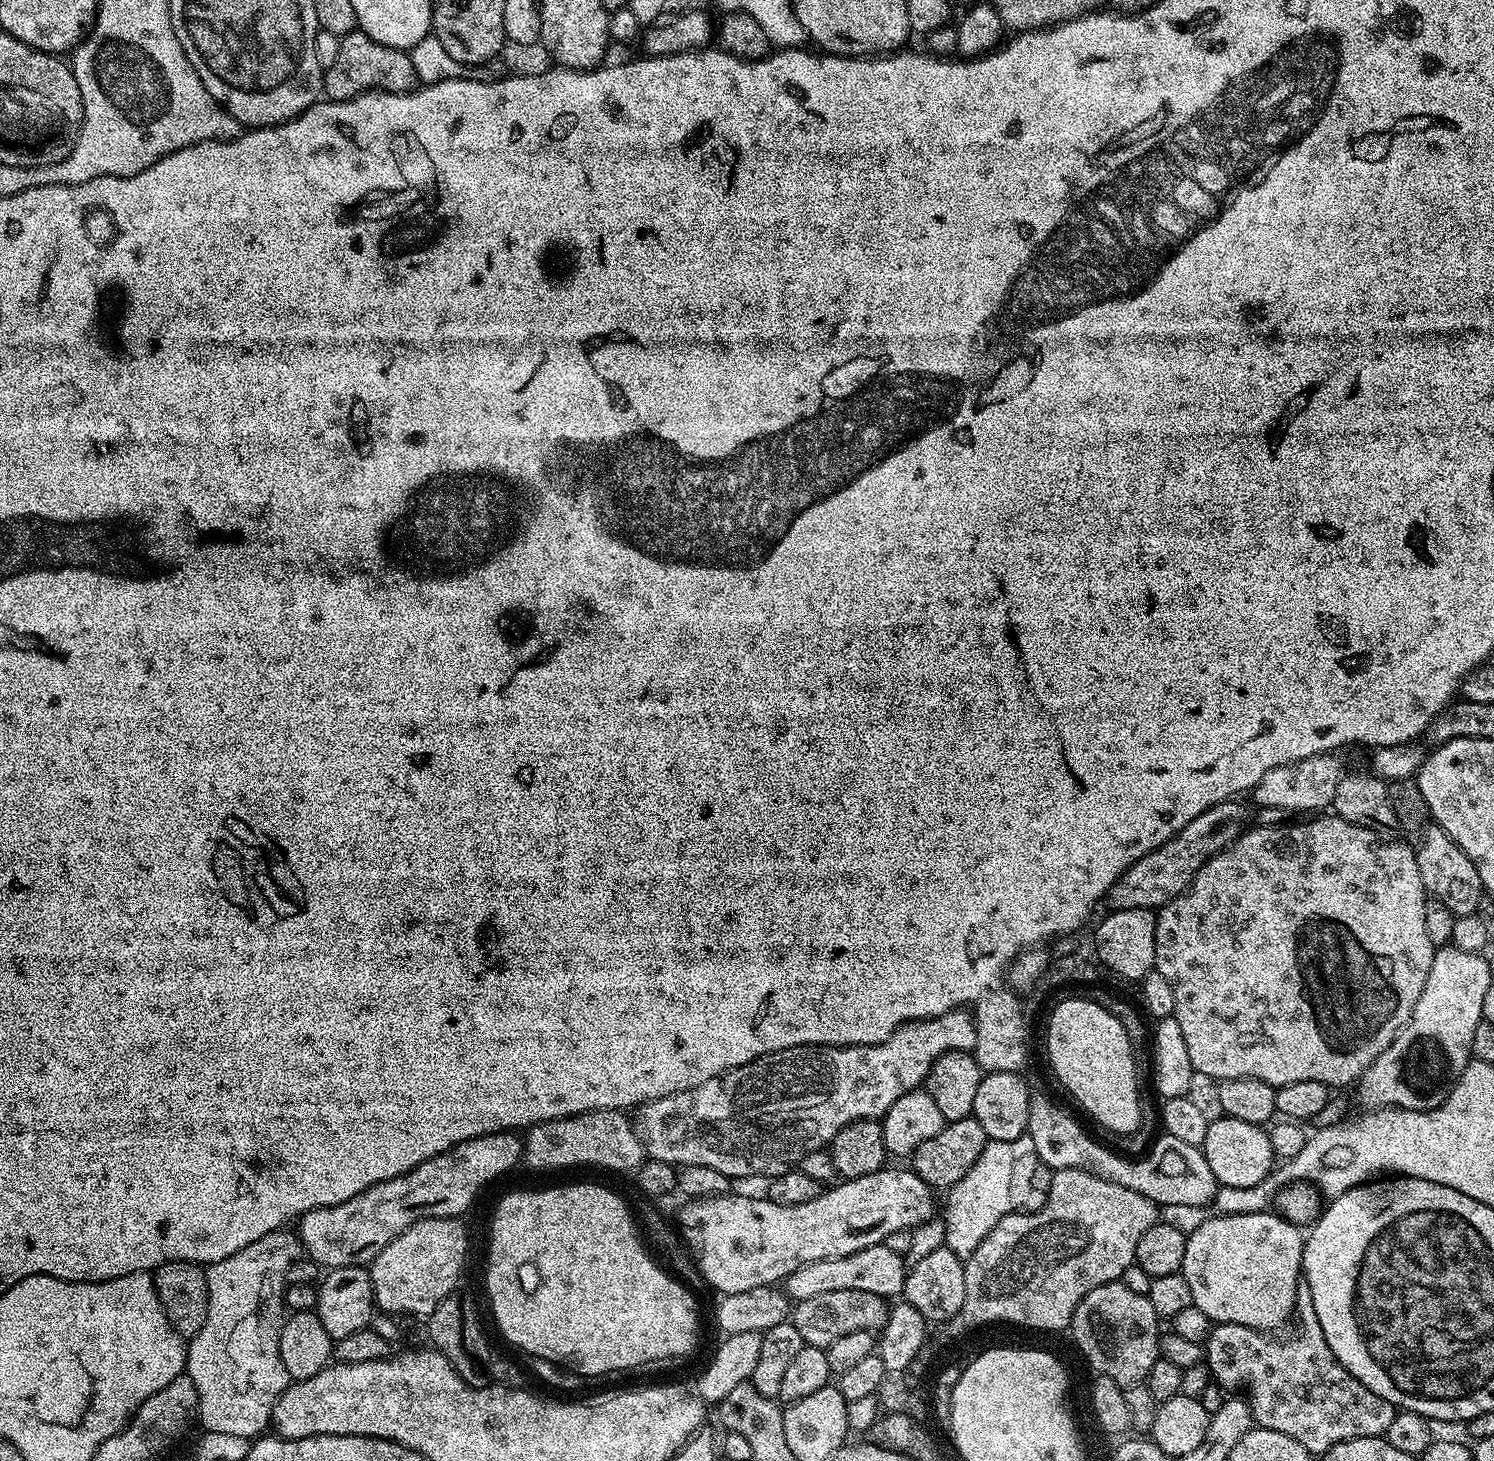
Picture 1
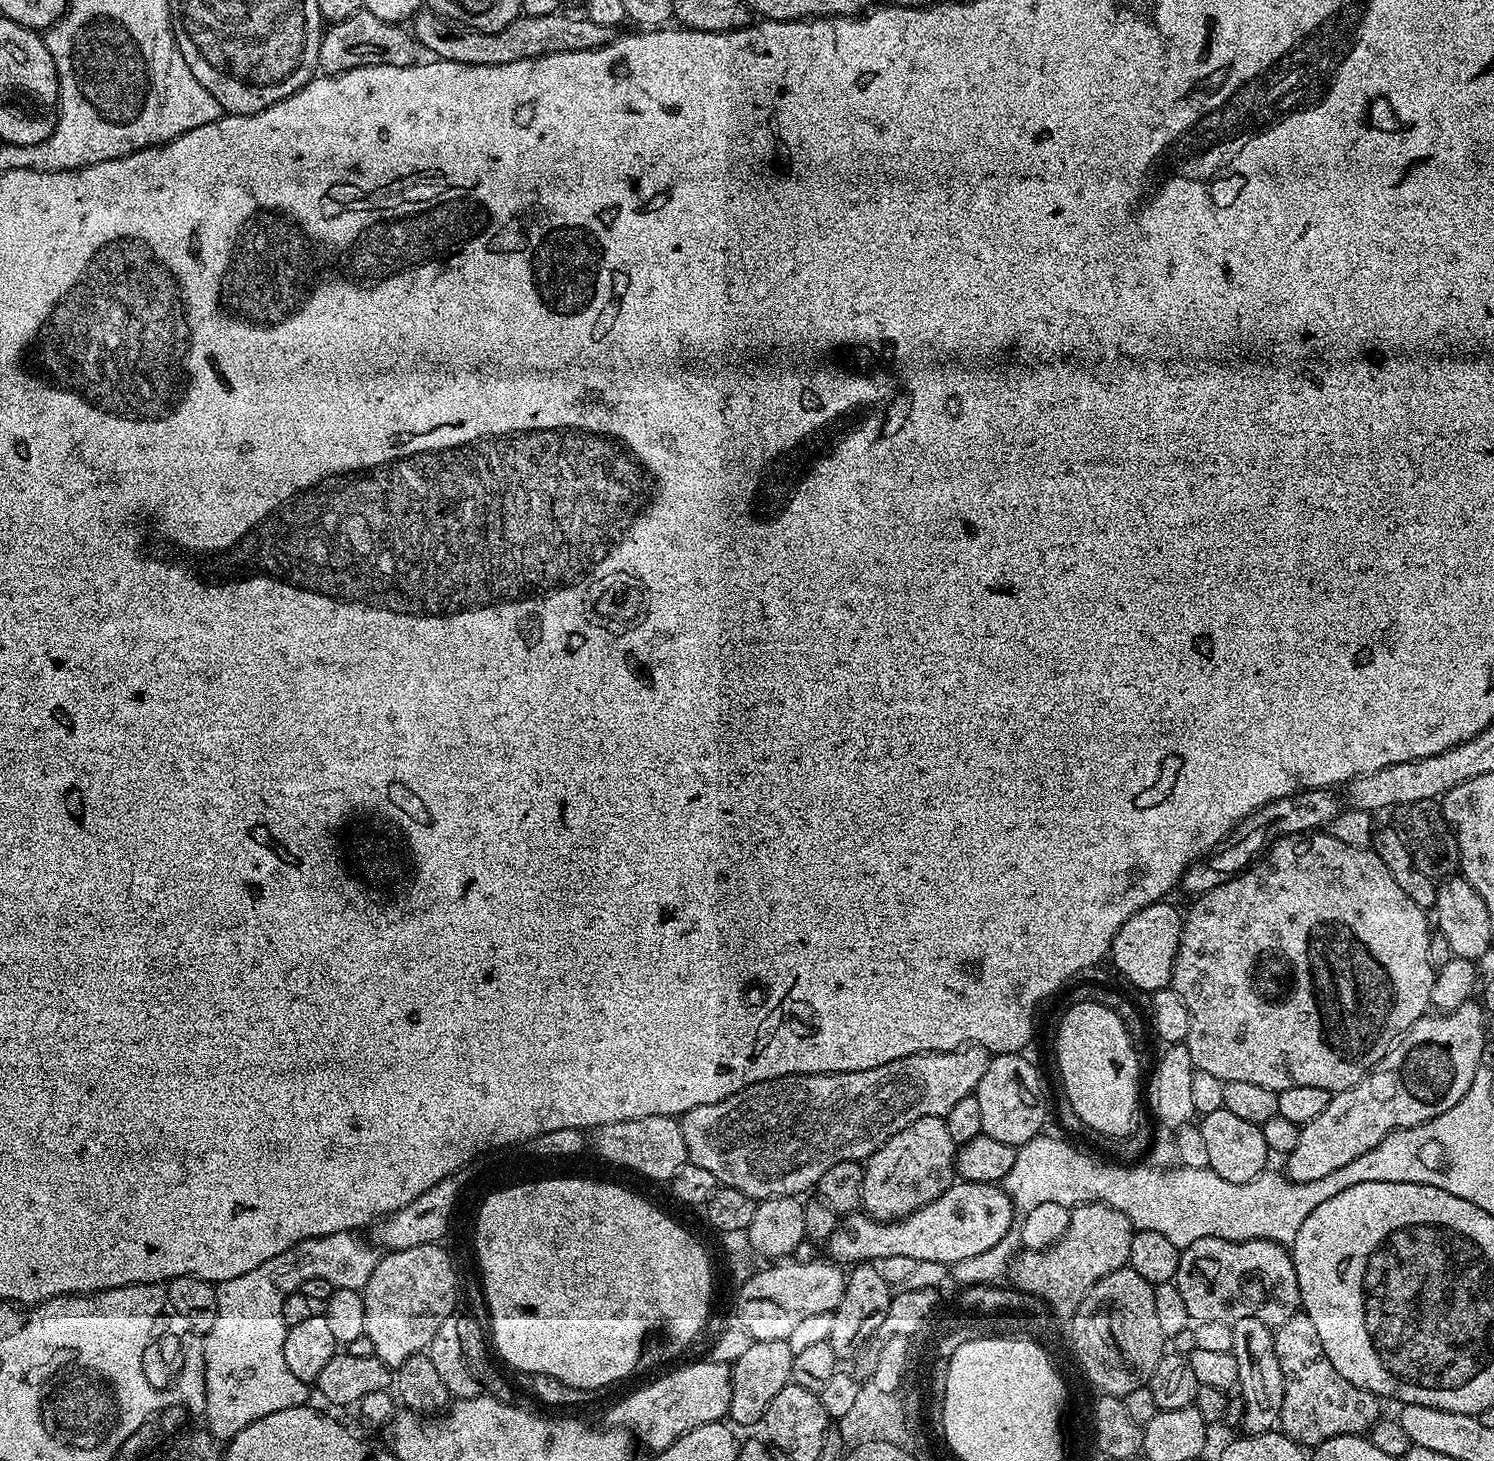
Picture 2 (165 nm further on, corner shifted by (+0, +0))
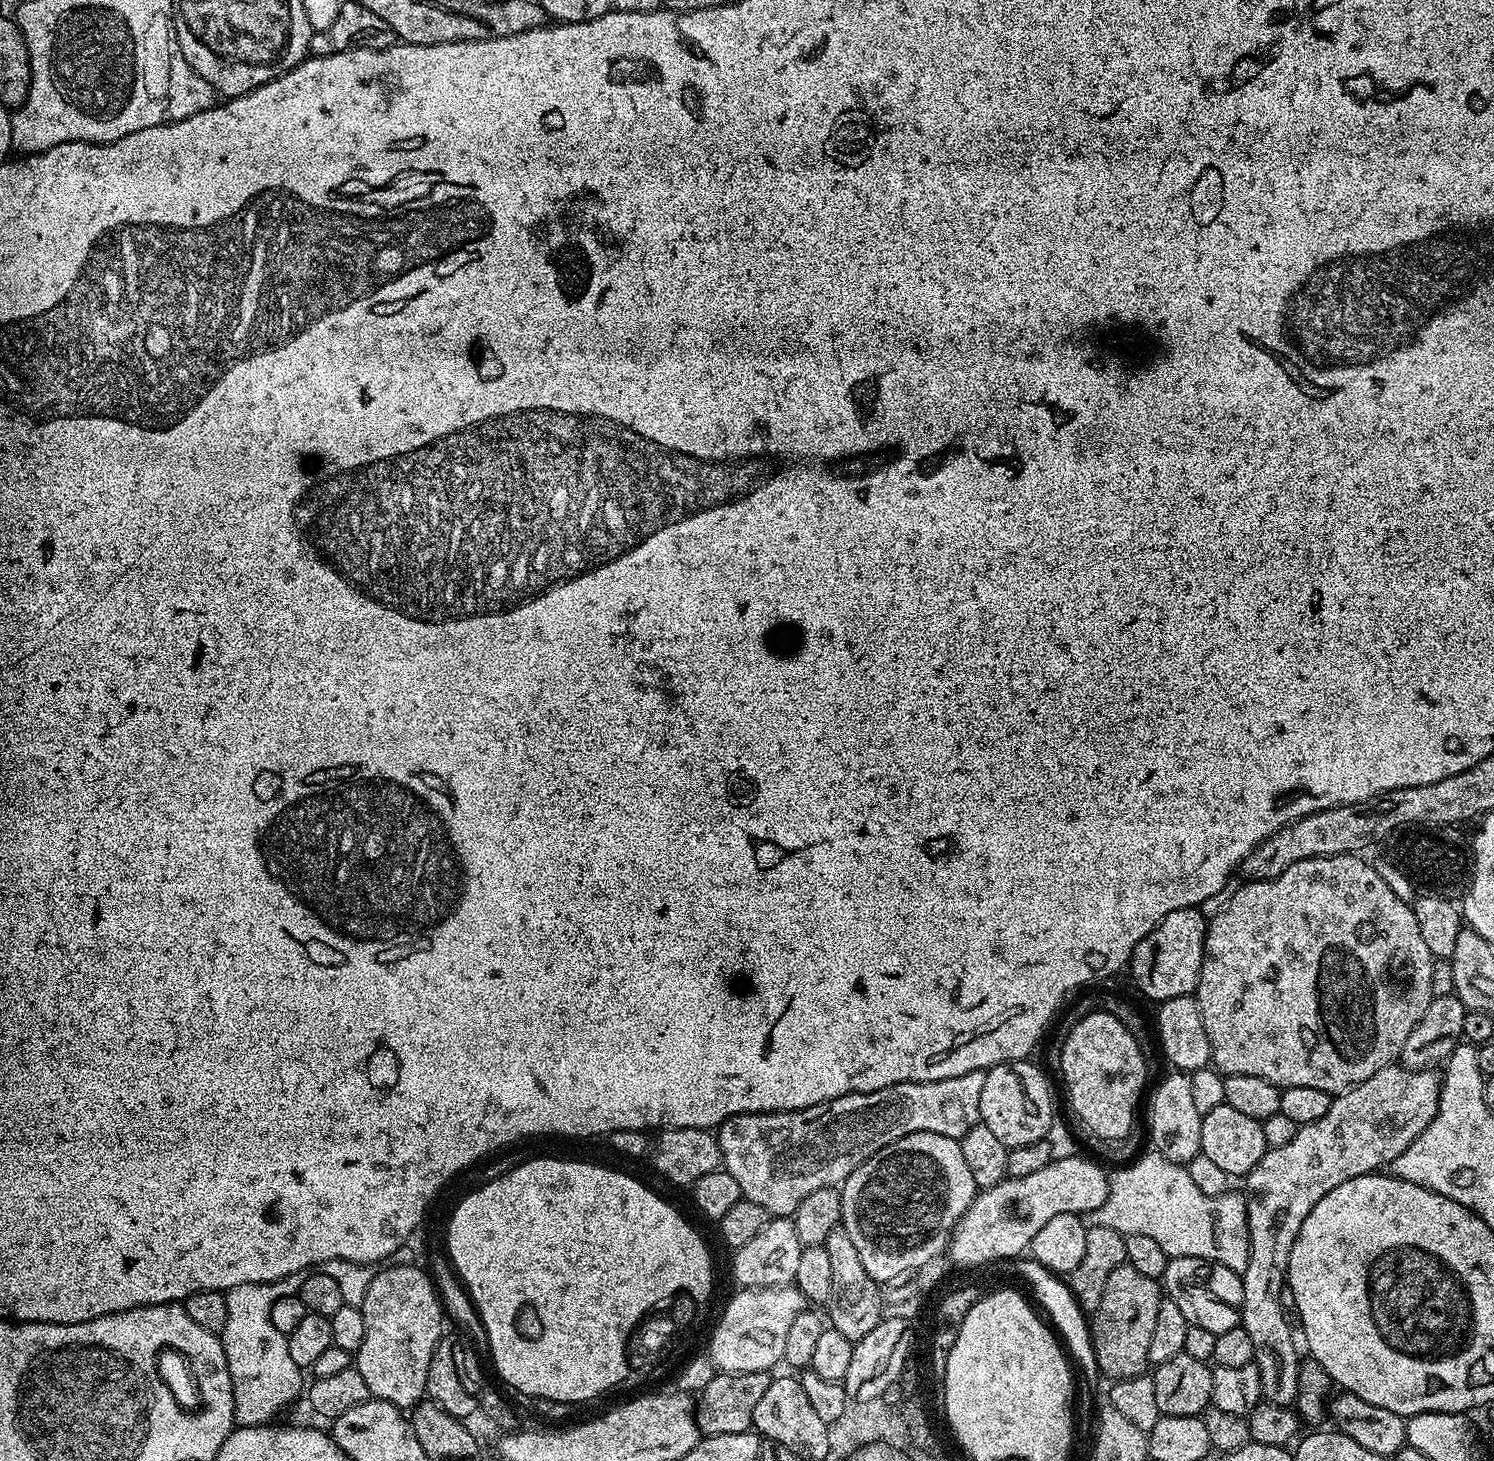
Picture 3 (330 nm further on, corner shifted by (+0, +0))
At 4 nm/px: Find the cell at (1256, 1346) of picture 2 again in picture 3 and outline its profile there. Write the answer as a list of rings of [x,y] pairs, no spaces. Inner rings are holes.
[[[1399,1063],[1389,1064],[1378,1070],[1366,1082],[1348,1092],[1341,1092],[1333,1099],[1330,1110],[1318,1118],[1318,1122],[1301,1124],[1298,1134],[1286,1146],[1269,1148],[1258,1162],[1253,1172],[1246,1177],[1248,1192],[1244,1205],[1248,1214],[1248,1265],[1242,1274],[1242,1306],[1240,1307],[1240,1324],[1250,1334],[1254,1342],[1256,1359],[1254,1361],[1262,1390],[1263,1399],[1273,1404],[1292,1406],[1296,1403],[1298,1378],[1301,1361],[1296,1360],[1296,1344],[1292,1341],[1292,1328],[1284,1317],[1284,1304],[1280,1295],[1285,1295],[1288,1278],[1288,1259],[1290,1250],[1294,1250],[1294,1238],[1298,1238],[1298,1230],[1302,1230],[1302,1222],[1306,1222],[1306,1214],[1314,1210],[1314,1206],[1334,1186],[1342,1186],[1342,1182],[1350,1182],[1350,1178],[1371,1176],[1387,1169],[1430,1126],[1434,1114],[1440,1105],[1441,1077],[1432,1070],[1413,1070]]]

